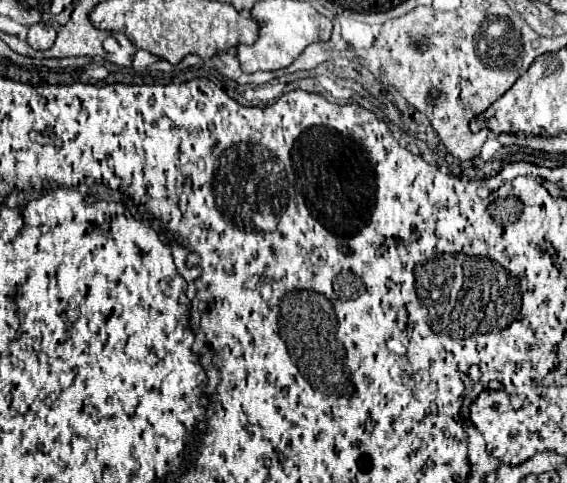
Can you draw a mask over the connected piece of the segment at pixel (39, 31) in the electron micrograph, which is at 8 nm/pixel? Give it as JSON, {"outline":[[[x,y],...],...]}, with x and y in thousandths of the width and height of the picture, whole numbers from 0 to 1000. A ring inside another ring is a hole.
{"outline":[[[62,48],[51,56],[48,89],[58,101],[86,101],[97,89],[97,60],[90,60],[83,48]]]}

